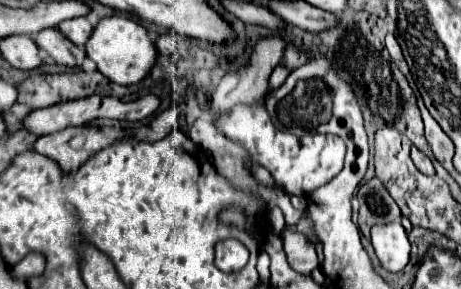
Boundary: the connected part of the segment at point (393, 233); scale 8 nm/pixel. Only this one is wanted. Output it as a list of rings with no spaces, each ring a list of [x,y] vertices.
[[[394,221],[390,225],[372,227],[372,247],[386,271],[398,273],[406,267],[410,257],[410,243],[402,223]]]

